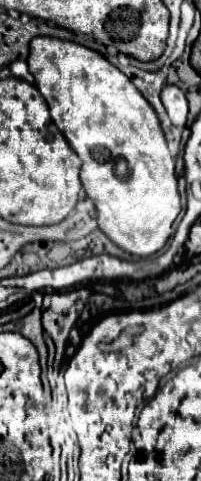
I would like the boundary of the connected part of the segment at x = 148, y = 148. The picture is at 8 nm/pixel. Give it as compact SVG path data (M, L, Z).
M46 36L34 38L30 42L28 68L36 80L36 88L48 102L54 124L66 136L70 148L82 160L80 180L86 196L96 206L98 228L118 248L122 248L132 256L146 258L162 250L168 238L174 234L172 224L182 210L182 202L178 194L176 162L170 156L164 132L160 128L160 120L150 102L102 54L76 42Z

